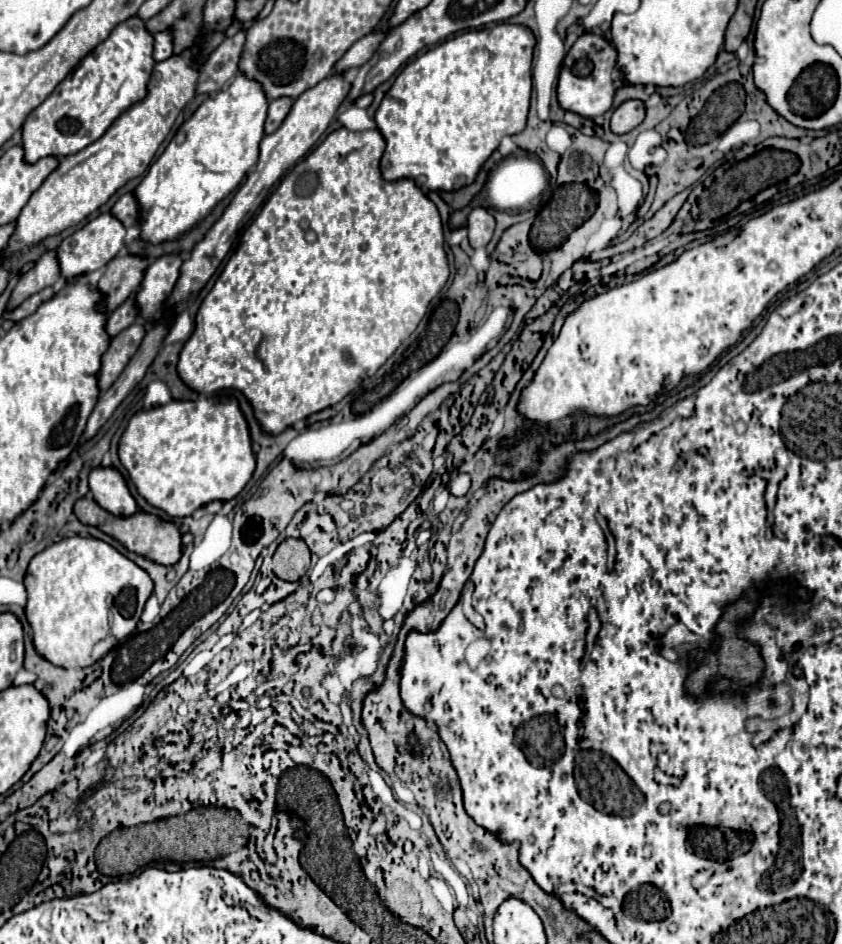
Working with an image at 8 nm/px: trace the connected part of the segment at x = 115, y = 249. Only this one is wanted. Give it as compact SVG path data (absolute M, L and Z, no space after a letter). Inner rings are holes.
M103 213L103 215L95 217L85 227L81 227L73 235L65 237L61 241L61 245L57 247L57 261L59 261L61 277L75 279L75 277L99 271L121 251L123 239L125 239L125 227L111 213Z

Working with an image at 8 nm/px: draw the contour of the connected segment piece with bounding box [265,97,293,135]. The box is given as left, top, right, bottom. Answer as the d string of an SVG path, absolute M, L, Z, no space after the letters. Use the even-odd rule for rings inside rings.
M281 97L281 99L269 103L267 119L265 119L265 135L271 135L283 123L283 119L287 117L291 105L293 105L293 101L289 101L287 97Z

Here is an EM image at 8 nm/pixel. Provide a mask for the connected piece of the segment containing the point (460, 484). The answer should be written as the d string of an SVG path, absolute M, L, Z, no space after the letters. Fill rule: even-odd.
M457 473L457 475L451 479L449 487L451 487L453 495L465 495L465 493L469 491L469 487L471 487L471 477L465 475L465 473Z

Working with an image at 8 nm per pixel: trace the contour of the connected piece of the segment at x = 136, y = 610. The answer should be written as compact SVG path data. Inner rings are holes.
M69 537L53 543L33 557L25 575L27 607L25 617L33 631L33 645L41 657L57 667L89 667L93 665L91 649L95 643L113 635L117 641L125 639L139 623L143 605L153 593L151 577L117 549L93 537Z

